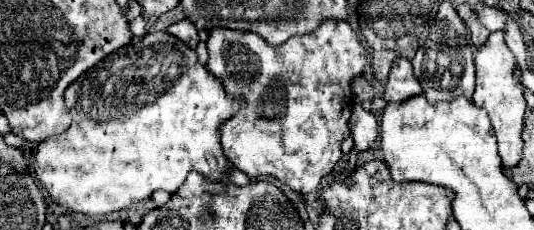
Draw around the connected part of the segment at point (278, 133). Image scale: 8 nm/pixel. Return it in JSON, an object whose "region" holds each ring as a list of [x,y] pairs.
{"region":[[[321,20],[319,22],[319,32],[313,34],[305,34],[305,36],[291,36],[285,44],[279,46],[269,46],[265,40],[261,40],[261,36],[253,34],[253,32],[235,32],[235,30],[227,30],[227,28],[213,28],[209,32],[209,40],[207,40],[207,50],[209,50],[209,60],[207,60],[207,68],[213,76],[217,76],[217,80],[223,82],[225,92],[243,98],[247,102],[245,108],[241,108],[241,112],[237,112],[235,116],[231,116],[231,120],[227,120],[225,124],[221,124],[221,148],[223,154],[227,156],[227,160],[241,172],[245,172],[251,180],[261,178],[261,176],[273,176],[279,182],[287,184],[289,188],[301,192],[303,196],[315,196],[319,190],[319,182],[321,178],[325,178],[327,174],[333,172],[333,168],[337,166],[337,162],[341,160],[341,144],[343,140],[351,134],[349,132],[349,118],[351,118],[351,108],[353,108],[353,100],[351,100],[351,80],[359,74],[363,74],[363,68],[367,64],[367,50],[361,44],[361,38],[353,32],[353,28],[345,22],[345,20]]]}

